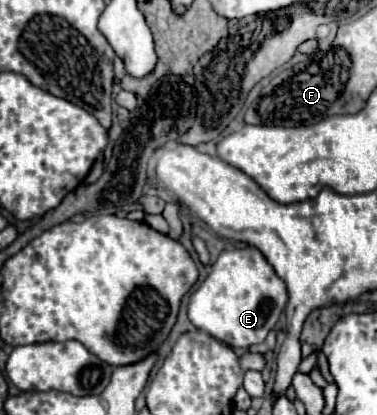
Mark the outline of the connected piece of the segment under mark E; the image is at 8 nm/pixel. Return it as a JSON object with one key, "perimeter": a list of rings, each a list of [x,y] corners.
{"perimeter":[[[254,246],[224,250],[208,278],[190,296],[188,318],[192,324],[232,348],[250,348],[264,342],[288,304],[286,284],[272,272],[262,252]]]}

